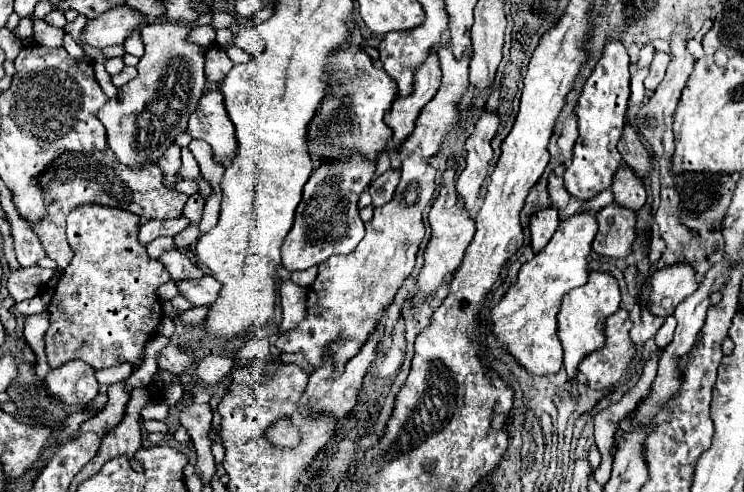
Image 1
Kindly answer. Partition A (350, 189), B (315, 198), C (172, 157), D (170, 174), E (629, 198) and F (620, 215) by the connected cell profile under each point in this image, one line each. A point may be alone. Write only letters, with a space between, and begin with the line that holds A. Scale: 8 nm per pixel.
A B
C D
E
F

